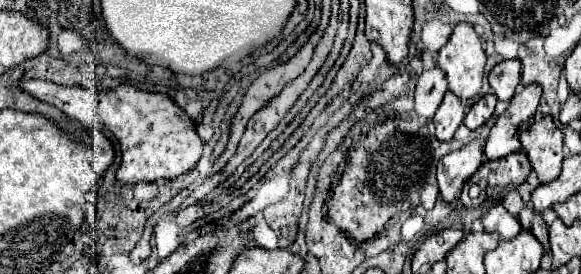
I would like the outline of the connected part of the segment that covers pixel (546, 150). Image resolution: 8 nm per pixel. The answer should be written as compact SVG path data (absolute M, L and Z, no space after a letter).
M551 116L537 120L529 132L521 132L521 144L541 184L553 182L561 174L563 134Z

